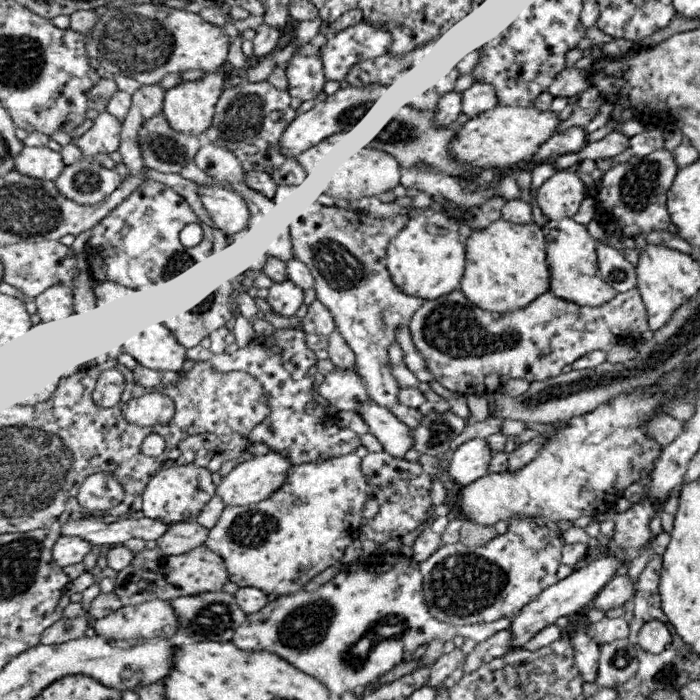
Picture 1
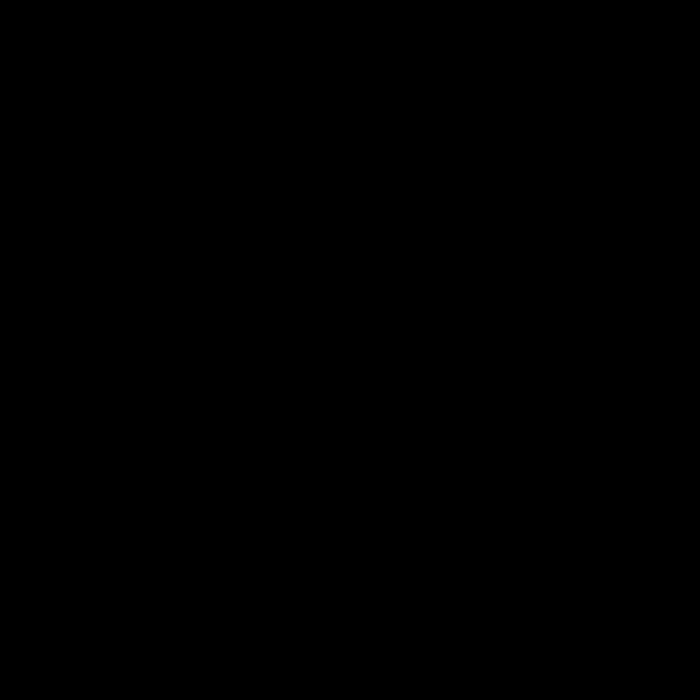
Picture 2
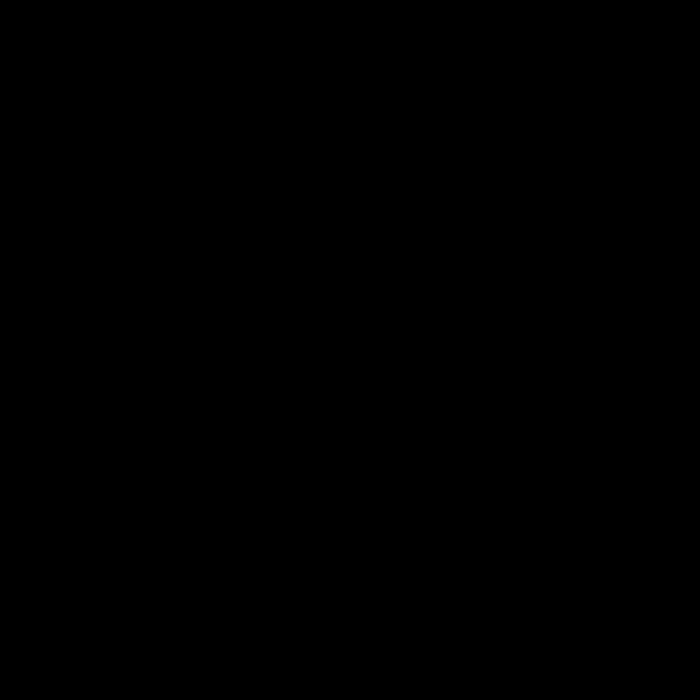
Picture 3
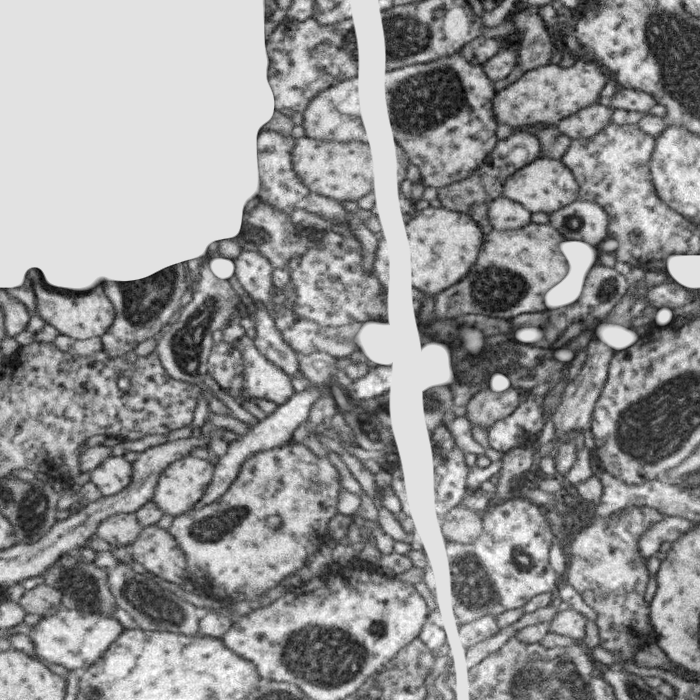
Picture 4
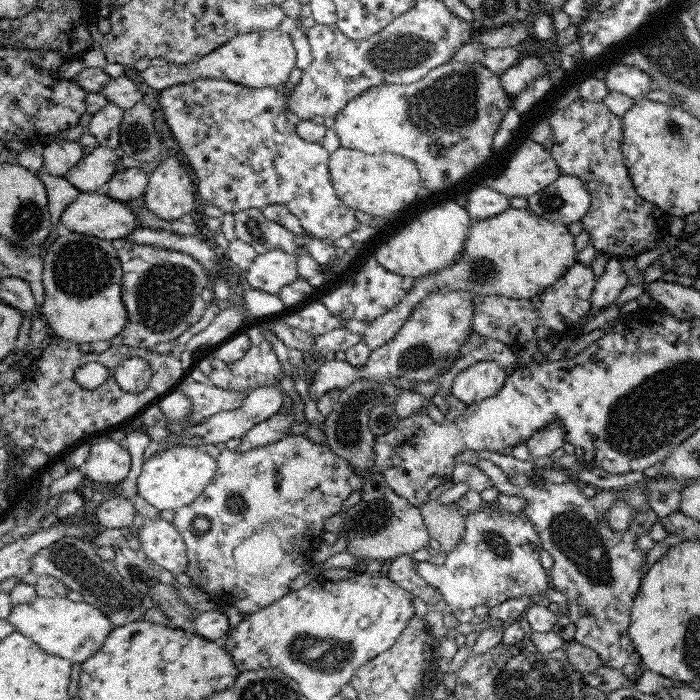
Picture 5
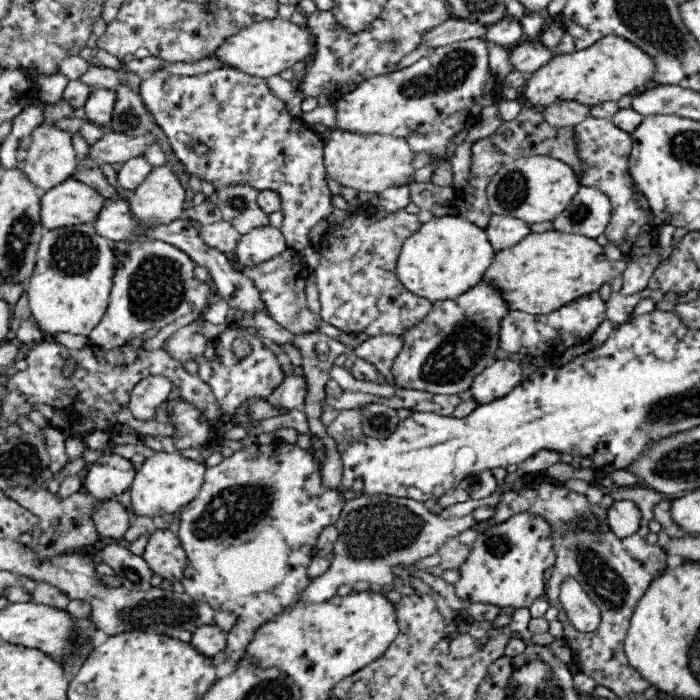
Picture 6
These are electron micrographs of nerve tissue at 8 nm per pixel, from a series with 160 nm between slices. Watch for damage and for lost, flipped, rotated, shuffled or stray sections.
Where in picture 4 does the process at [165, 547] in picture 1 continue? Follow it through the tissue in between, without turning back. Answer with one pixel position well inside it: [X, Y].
[121, 531]

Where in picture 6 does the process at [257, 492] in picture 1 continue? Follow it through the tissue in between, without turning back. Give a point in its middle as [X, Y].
[167, 483]

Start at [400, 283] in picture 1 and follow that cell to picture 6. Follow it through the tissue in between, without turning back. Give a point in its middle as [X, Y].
[445, 258]

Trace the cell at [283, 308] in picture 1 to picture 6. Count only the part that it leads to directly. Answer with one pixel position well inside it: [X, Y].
[265, 244]

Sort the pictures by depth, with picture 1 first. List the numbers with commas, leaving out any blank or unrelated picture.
1, 4, 5, 6

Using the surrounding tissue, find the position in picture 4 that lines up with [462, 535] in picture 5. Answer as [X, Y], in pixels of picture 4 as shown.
[476, 540]

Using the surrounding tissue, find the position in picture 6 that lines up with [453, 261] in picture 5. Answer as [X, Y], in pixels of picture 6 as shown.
[468, 281]

